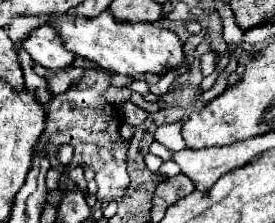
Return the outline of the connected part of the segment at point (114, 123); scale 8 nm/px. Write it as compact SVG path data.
M86 69L78 85L70 87L62 95L54 95L48 111L48 127L40 137L40 145L48 143L48 157L56 165L56 149L64 143L74 147L74 159L68 167L80 165L82 169L96 171L98 201L108 205L114 201L114 187L126 191L130 179L127 172L126 143L120 139L120 115L114 105L110 105L102 95L110 87L110 73Z

